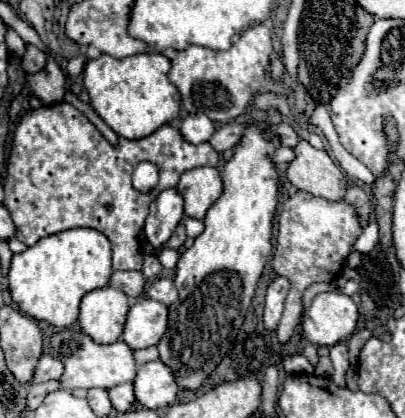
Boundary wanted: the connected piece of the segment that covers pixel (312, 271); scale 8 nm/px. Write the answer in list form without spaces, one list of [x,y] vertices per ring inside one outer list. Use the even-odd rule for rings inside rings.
[[[297,191],[283,203],[283,209],[279,213],[279,233],[273,253],[273,271],[277,275],[287,277],[291,283],[289,295],[285,299],[285,311],[277,327],[277,337],[281,343],[285,343],[291,337],[293,327],[299,321],[303,291],[319,281],[327,283],[335,281],[345,265],[347,255],[355,251],[355,241],[361,233],[363,227],[357,209],[345,199],[327,201],[323,197],[313,197],[309,193]]]

